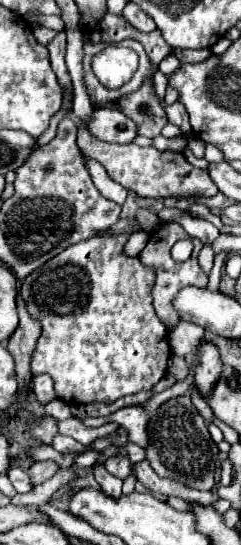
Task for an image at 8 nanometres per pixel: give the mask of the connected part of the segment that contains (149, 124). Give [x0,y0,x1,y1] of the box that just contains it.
[116,84,168,138]

